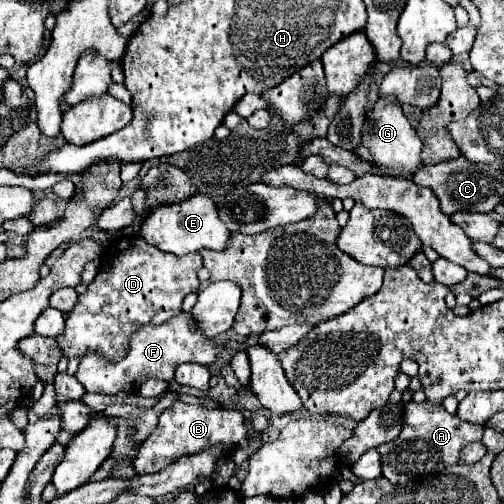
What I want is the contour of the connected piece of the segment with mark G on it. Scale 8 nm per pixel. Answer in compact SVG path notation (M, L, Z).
M392 96L378 98L372 110L368 110L368 120L362 132L362 144L356 150L356 154L360 158L372 160L380 168L392 170L392 176L396 178L410 178L422 166L420 152L422 152L422 142L416 130L410 126L408 118L404 116L400 102L396 102L396 98Z

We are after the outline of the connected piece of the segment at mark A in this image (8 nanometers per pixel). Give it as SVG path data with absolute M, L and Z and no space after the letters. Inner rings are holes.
M406 402L404 406L404 422L402 432L392 442L378 446L378 454L382 460L382 476L392 484L406 484L410 480L420 480L430 474L442 472L450 464L458 464L460 452L470 442L480 442L484 434L484 426L464 422L458 416L448 414L442 406L434 406L430 402Z

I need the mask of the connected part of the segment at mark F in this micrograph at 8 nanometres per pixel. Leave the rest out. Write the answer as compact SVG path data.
M178 314L160 326L140 326L132 338L128 356L118 364L112 364L98 354L86 354L84 358L80 358L80 366L74 376L86 388L86 392L98 392L110 396L120 390L138 392L142 382L148 378L160 378L170 382L174 378L176 366L182 362L198 362L210 366L216 360L216 350L218 350L216 342L210 340L194 324L190 314Z

